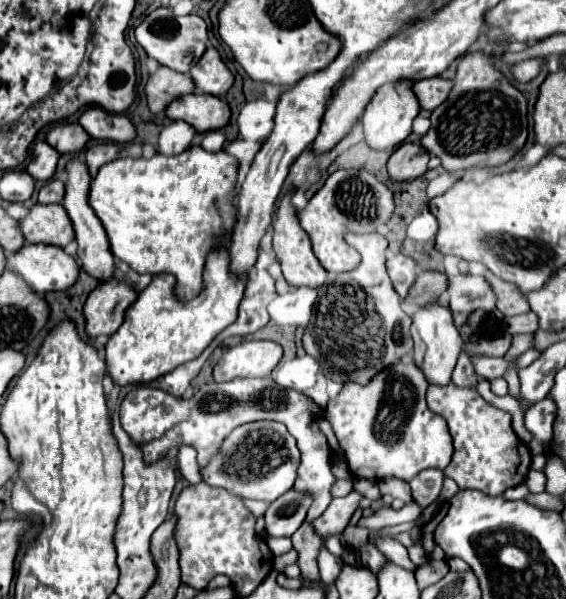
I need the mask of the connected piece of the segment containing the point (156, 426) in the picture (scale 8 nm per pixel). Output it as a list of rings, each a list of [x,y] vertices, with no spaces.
[[[234,379],[228,383],[206,383],[190,399],[172,397],[160,389],[146,385],[136,385],[126,395],[120,407],[120,419],[124,431],[142,445],[148,463],[164,457],[174,445],[192,445],[198,451],[198,465],[206,465],[208,457],[220,449],[220,441],[236,427],[250,421],[272,419],[286,425],[288,433],[298,441],[302,455],[294,489],[310,493],[314,497],[312,509],[308,511],[308,521],[318,519],[332,501],[330,489],[336,483],[332,473],[334,455],[328,447],[326,435],[318,429],[318,417],[312,413],[312,399],[304,393],[284,389],[274,379]]]

